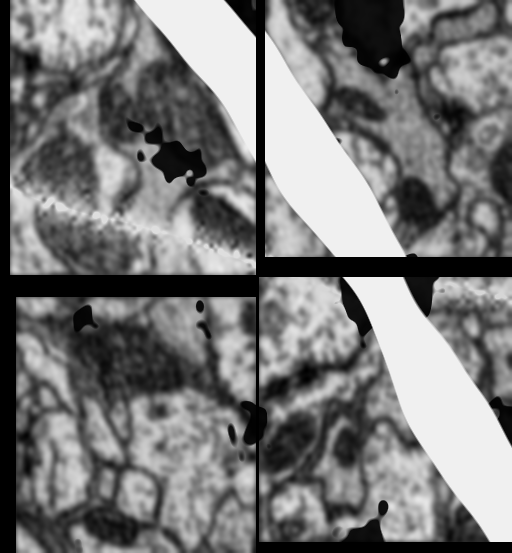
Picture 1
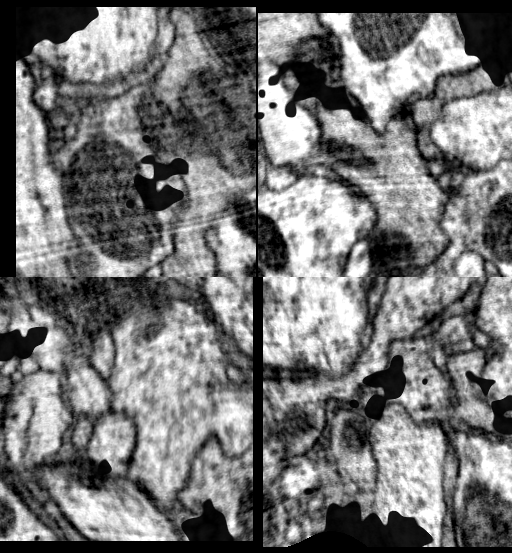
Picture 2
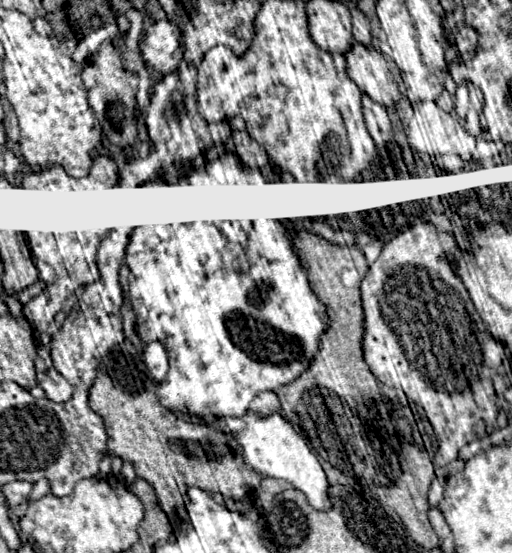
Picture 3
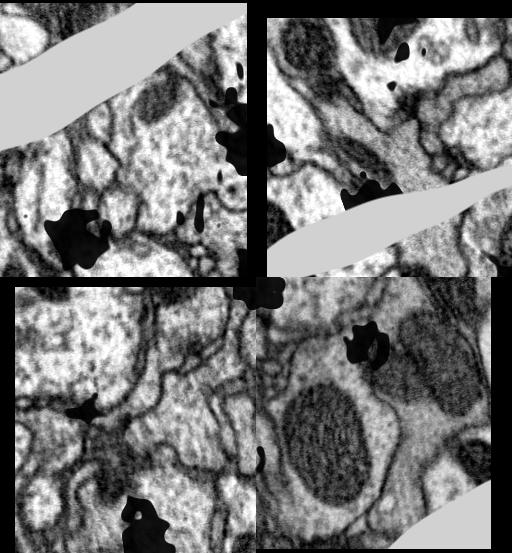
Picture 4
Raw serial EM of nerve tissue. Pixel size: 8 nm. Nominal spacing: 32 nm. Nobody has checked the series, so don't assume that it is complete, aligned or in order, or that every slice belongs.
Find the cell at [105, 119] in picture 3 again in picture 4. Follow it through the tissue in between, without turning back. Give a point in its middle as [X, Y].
[106, 501]

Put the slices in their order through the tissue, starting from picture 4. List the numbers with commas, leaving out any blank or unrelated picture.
4, 3, 2, 1

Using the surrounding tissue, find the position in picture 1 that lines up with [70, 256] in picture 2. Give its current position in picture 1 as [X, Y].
[43, 266]

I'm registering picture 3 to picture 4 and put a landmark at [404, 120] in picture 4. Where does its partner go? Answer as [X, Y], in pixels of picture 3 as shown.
[173, 505]

